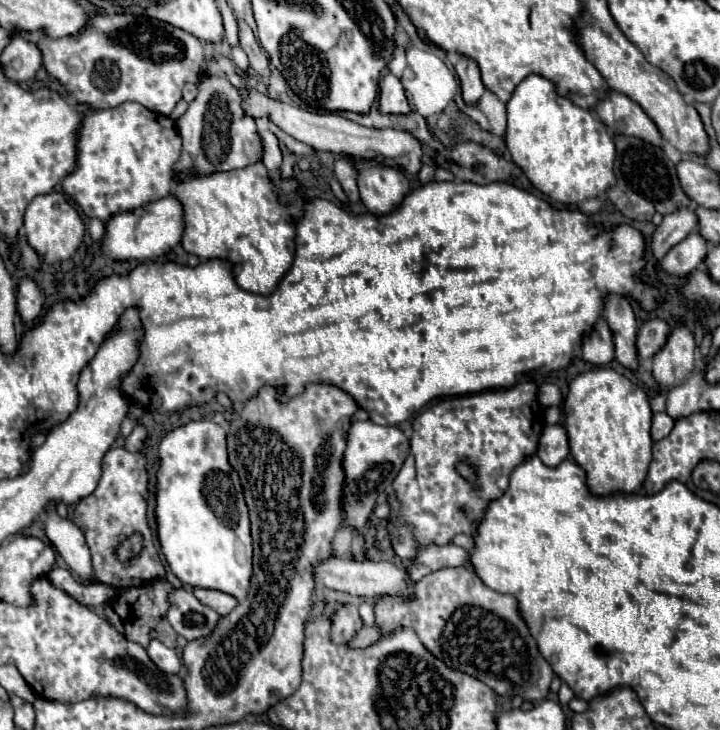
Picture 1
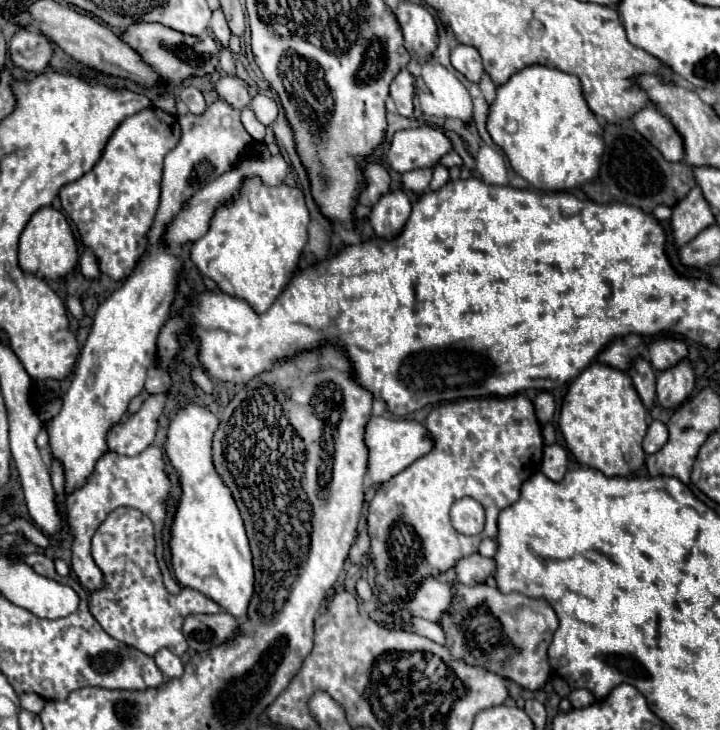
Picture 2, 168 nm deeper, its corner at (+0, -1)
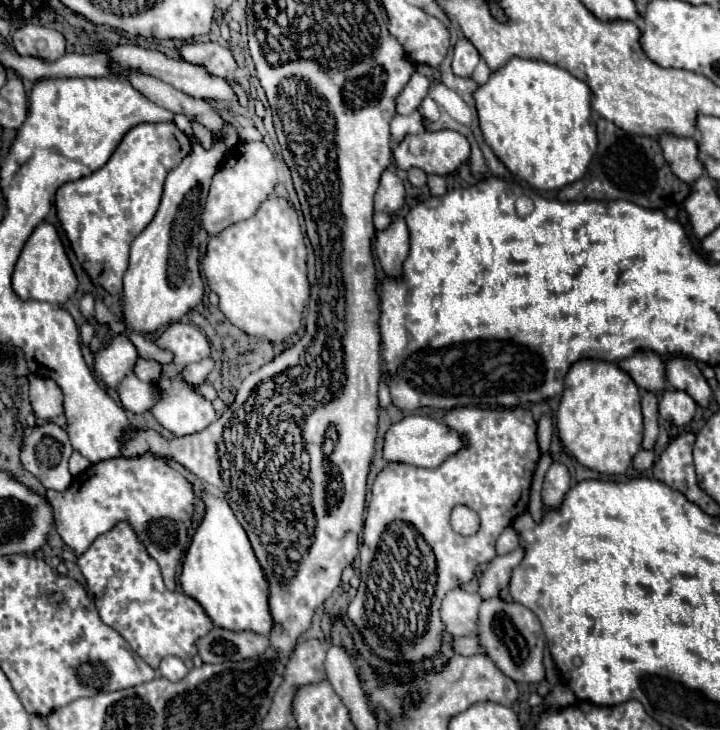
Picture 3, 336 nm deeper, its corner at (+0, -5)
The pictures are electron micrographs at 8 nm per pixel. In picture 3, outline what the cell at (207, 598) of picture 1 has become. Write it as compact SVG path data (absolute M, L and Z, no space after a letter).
M127 520L117 522L109 532L97 536L77 564L95 596L95 606L103 624L121 632L133 652L155 670L161 658L169 654L179 656L181 660L193 658L197 654L195 640L213 628L213 620L197 600L165 588L163 576L155 572L159 570L159 564L145 552L145 544L141 544Z

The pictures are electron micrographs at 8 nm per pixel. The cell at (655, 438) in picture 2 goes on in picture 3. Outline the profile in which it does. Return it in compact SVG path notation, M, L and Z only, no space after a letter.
M641 448L637 452L637 456L633 458L633 466L637 470L647 470L647 468L653 466L653 462L655 462L655 452L653 450L645 450L645 448Z

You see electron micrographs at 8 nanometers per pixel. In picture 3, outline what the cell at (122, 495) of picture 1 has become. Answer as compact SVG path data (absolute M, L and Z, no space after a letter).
M147 452L135 458L119 456L97 462L81 476L75 476L63 494L47 490L47 500L53 508L57 532L75 556L81 556L91 542L111 530L115 522L129 520L139 534L145 534L145 548L161 566L165 586L175 590L175 570L189 542L187 530L193 514L193 486L163 458Z

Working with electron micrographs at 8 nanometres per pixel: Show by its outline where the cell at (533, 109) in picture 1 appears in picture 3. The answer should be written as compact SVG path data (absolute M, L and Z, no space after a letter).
M511 58L501 70L493 72L489 82L479 86L473 96L485 142L493 148L495 156L509 168L509 172L543 192L557 192L585 176L597 150L597 132L591 122L591 92L583 80L547 62Z

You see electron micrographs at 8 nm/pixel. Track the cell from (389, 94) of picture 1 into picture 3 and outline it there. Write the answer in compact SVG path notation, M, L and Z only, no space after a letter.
M415 72L411 76L411 80L405 84L405 88L401 90L401 94L397 96L397 112L405 114L405 116L413 114L419 108L421 100L427 96L429 84L431 84L429 78Z

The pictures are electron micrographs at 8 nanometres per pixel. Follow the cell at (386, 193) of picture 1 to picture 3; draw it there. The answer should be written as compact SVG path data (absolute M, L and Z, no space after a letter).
M395 216L385 230L379 230L375 234L375 252L377 252L377 258L381 262L383 272L387 276L399 276L401 274L401 264L409 254L409 230L407 230L407 224L401 216Z

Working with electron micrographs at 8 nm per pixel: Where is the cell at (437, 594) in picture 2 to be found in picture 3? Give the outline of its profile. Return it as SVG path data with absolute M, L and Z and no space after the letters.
M461 588L449 590L441 602L441 620L445 624L445 632L453 636L475 636L479 604L479 594L465 592Z

